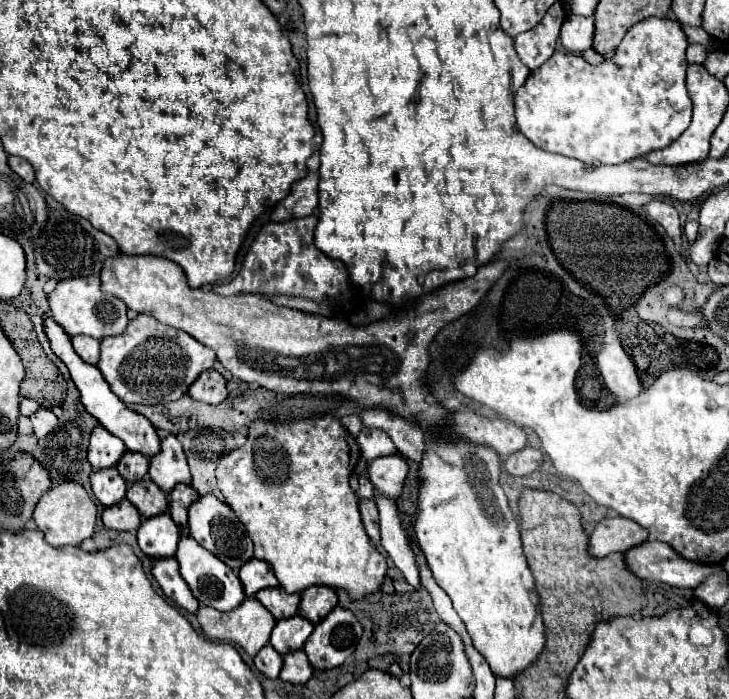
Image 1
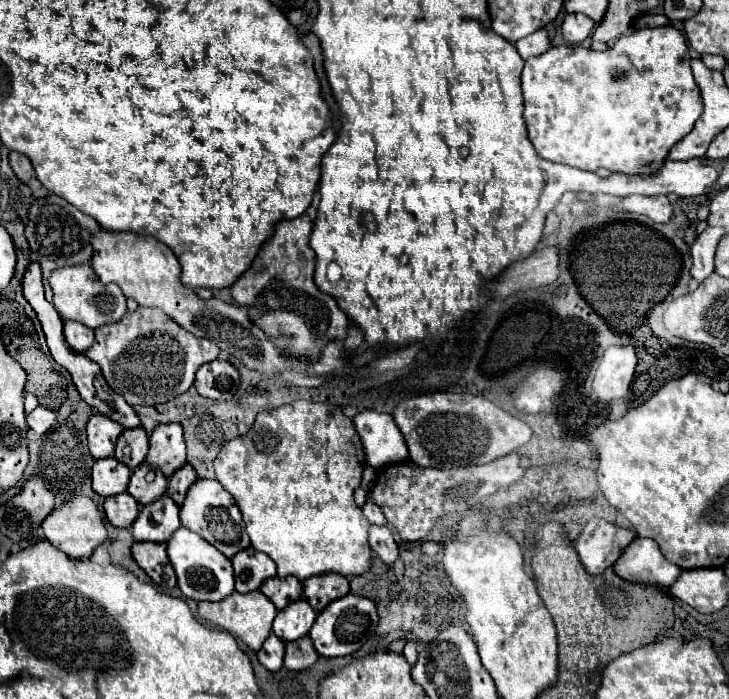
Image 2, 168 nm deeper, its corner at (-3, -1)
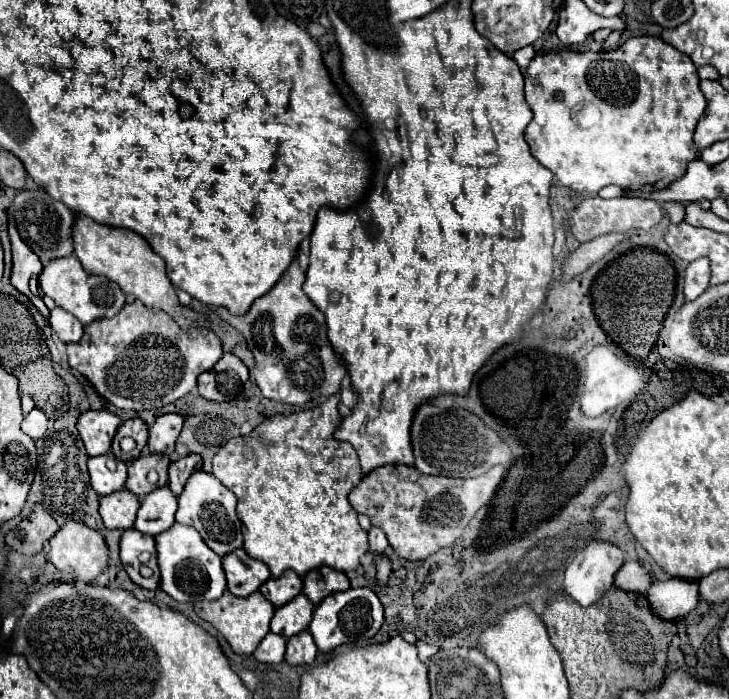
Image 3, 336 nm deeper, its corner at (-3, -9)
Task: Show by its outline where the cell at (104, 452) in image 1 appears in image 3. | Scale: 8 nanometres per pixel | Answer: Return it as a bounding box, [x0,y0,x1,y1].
[77,409,121,457]

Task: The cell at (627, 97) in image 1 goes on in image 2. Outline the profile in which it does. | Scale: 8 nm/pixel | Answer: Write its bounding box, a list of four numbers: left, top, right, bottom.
[521,25,703,175]

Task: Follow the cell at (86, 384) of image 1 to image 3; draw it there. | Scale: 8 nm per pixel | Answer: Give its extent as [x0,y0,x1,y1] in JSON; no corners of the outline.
[9,217,49,319]

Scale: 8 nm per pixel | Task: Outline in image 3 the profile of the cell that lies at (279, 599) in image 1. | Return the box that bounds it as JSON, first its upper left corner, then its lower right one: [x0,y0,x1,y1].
[259,571,303,607]

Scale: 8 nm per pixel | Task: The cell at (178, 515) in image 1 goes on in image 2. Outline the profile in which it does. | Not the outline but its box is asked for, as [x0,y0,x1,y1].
[169,463,197,505]

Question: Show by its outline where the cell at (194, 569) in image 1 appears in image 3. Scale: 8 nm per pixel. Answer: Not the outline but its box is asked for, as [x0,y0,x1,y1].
[157,523,227,603]

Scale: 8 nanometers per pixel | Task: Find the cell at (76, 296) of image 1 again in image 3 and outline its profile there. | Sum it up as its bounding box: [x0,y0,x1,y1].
[39,255,125,325]

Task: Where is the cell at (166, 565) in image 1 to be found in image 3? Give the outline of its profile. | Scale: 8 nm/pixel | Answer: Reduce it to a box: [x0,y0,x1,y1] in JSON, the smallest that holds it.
[121,529,161,589]

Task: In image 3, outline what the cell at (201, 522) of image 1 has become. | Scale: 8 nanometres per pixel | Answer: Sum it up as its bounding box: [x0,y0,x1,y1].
[175,471,243,557]

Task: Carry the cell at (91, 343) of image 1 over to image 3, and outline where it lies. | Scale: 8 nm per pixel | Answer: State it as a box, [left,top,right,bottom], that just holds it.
[49,307,83,343]

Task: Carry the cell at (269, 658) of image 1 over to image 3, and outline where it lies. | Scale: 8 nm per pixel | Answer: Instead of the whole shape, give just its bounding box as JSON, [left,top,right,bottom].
[255,633,287,663]

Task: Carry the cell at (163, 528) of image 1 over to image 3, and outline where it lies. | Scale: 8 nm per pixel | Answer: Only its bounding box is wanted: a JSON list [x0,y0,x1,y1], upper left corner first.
[135,487,177,537]

